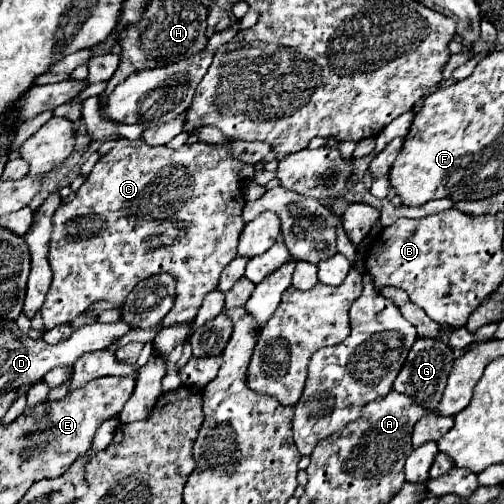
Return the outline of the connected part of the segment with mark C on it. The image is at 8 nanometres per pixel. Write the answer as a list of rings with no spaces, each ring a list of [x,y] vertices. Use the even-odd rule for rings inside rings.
[[[121,138],[113,150],[99,158],[77,196],[71,202],[61,204],[53,214],[53,236],[49,242],[53,282],[41,308],[45,330],[71,322],[97,300],[107,300],[117,306],[137,282],[161,272],[175,278],[177,290],[177,302],[163,318],[161,326],[191,322],[197,316],[205,294],[217,288],[221,270],[237,254],[237,240],[245,228],[241,216],[245,208],[241,180],[243,166],[245,162],[231,156],[229,144],[213,146],[195,142],[169,150],[167,146],[149,146],[143,140],[131,142]]]

